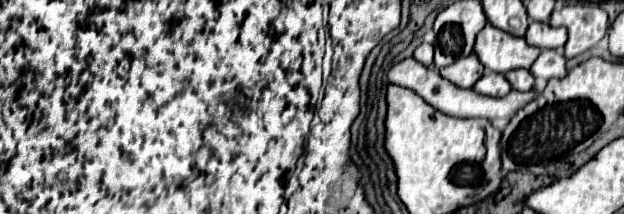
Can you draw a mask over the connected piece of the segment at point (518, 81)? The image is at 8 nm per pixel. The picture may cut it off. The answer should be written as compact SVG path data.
M513 69L513 71L505 73L505 77L515 91L531 91L533 75L529 69Z

